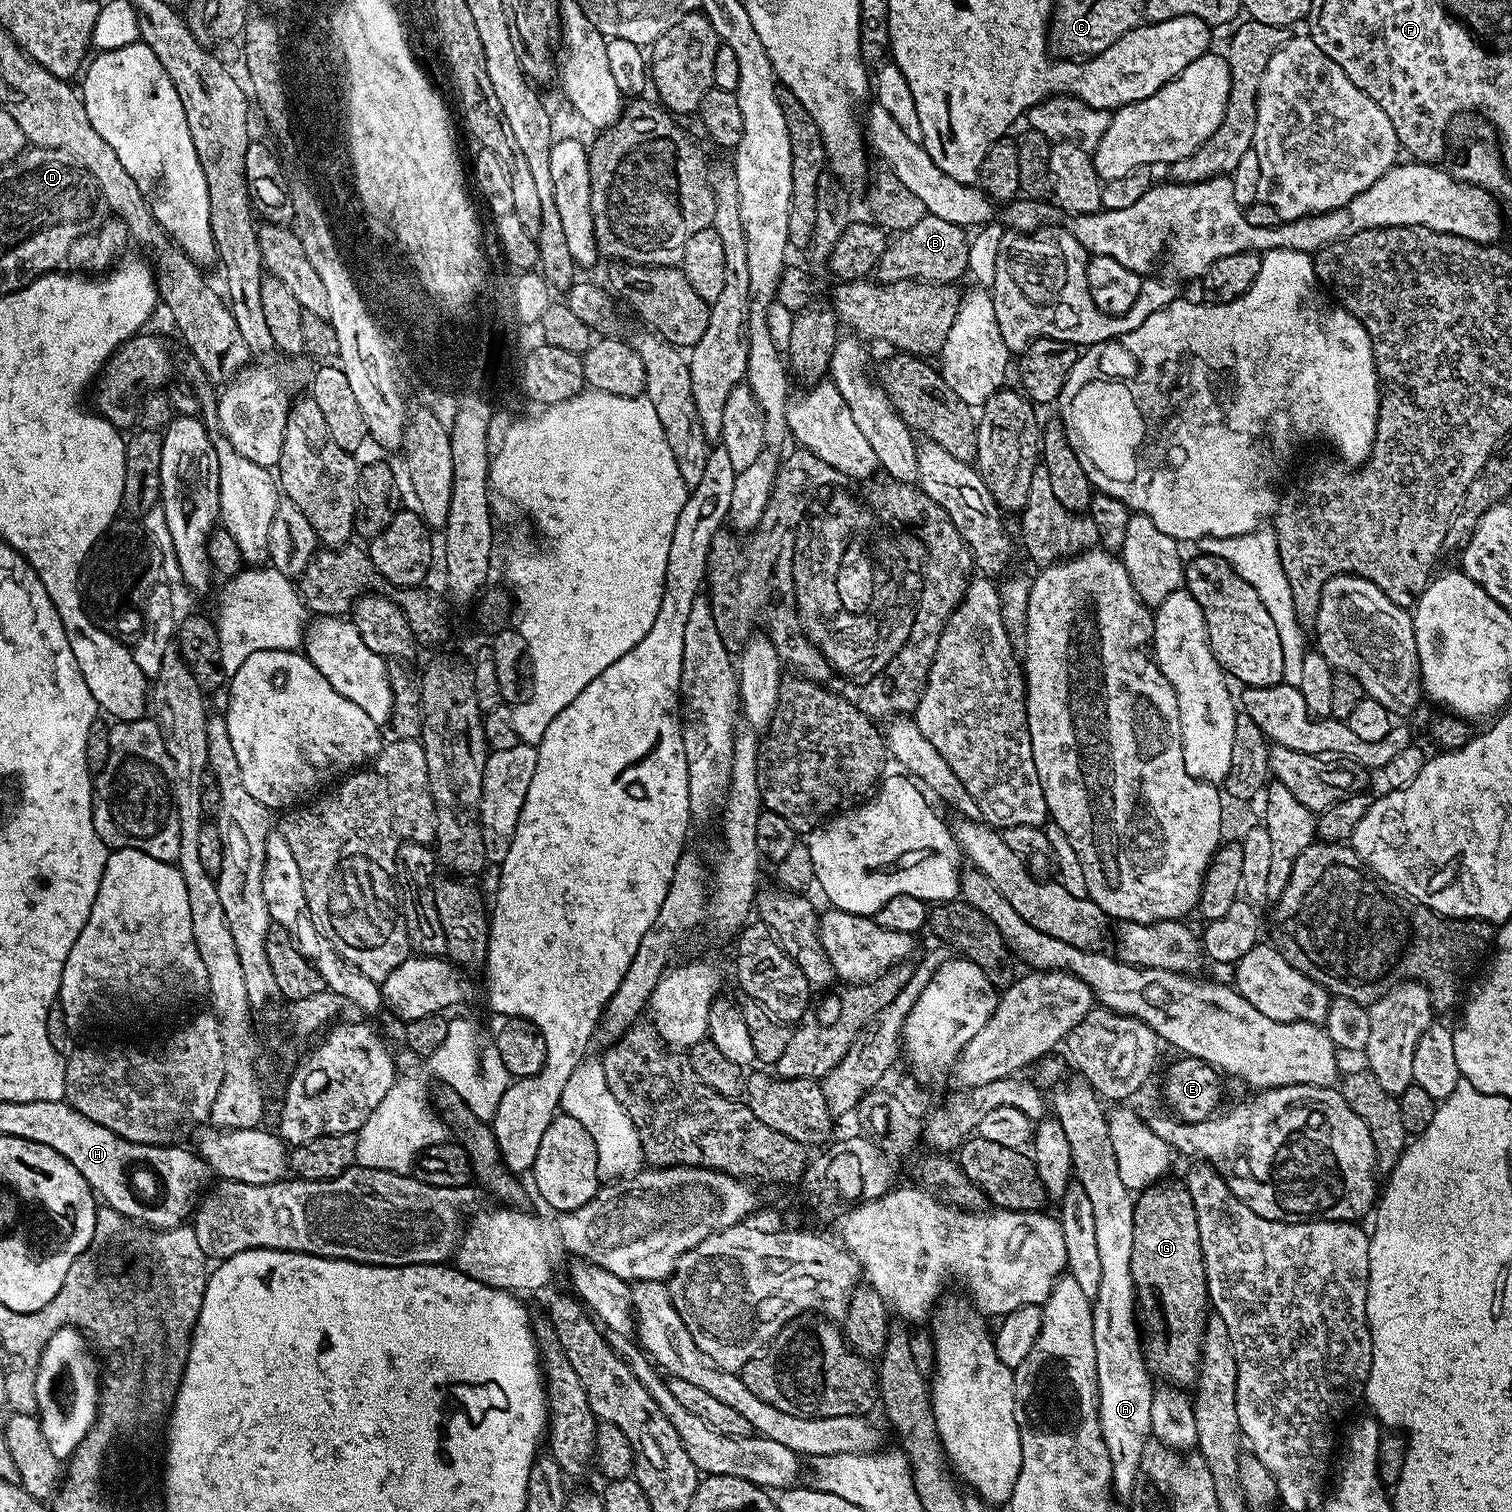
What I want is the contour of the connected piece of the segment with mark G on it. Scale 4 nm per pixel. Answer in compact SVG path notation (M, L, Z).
M1156 1184L1145 1188L1133 1201L1130 1268L1136 1286L1138 1327L1149 1369L1169 1385L1192 1386L1200 1367L1200 1344L1204 1340L1204 1322L1210 1308L1197 1212L1186 1188L1159 1188Z

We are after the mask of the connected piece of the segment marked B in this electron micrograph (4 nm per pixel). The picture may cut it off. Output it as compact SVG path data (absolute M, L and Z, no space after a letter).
M929 213L910 230L897 233L888 243L886 250L876 267L879 283L893 284L908 280L922 280L931 284L948 284L959 281L959 277L968 270L970 236L965 227L938 218Z

